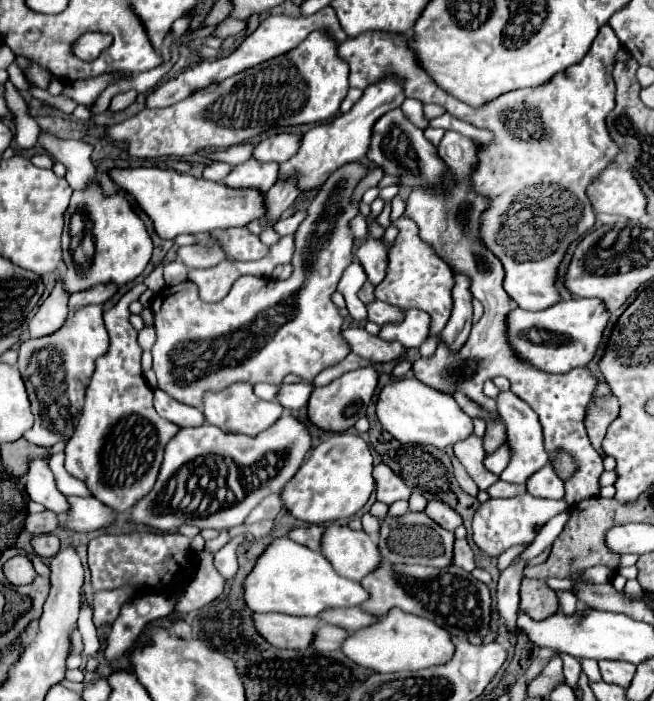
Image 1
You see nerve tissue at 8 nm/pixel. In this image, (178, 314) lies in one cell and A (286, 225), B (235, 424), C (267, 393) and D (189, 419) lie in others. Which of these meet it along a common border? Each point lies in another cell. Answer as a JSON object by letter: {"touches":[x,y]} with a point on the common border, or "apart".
{"A":{"touches":[299,225]},"B":{"touches":[223,389]},"C":{"touches":[266,382]},"D":{"touches":[178,400]}}

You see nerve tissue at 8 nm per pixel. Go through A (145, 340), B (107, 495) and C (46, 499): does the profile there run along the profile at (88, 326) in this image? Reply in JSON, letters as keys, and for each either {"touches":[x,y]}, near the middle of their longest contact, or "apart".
{"A":"apart","B":{"touches":[92,374]},"C":{"touches":[58,442]}}

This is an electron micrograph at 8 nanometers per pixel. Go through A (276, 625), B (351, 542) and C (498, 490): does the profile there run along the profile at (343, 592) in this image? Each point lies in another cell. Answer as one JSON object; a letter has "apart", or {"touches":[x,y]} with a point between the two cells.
{"A":{"touches":[284,613]},"B":{"touches":[335,570]},"C":"apart"}

